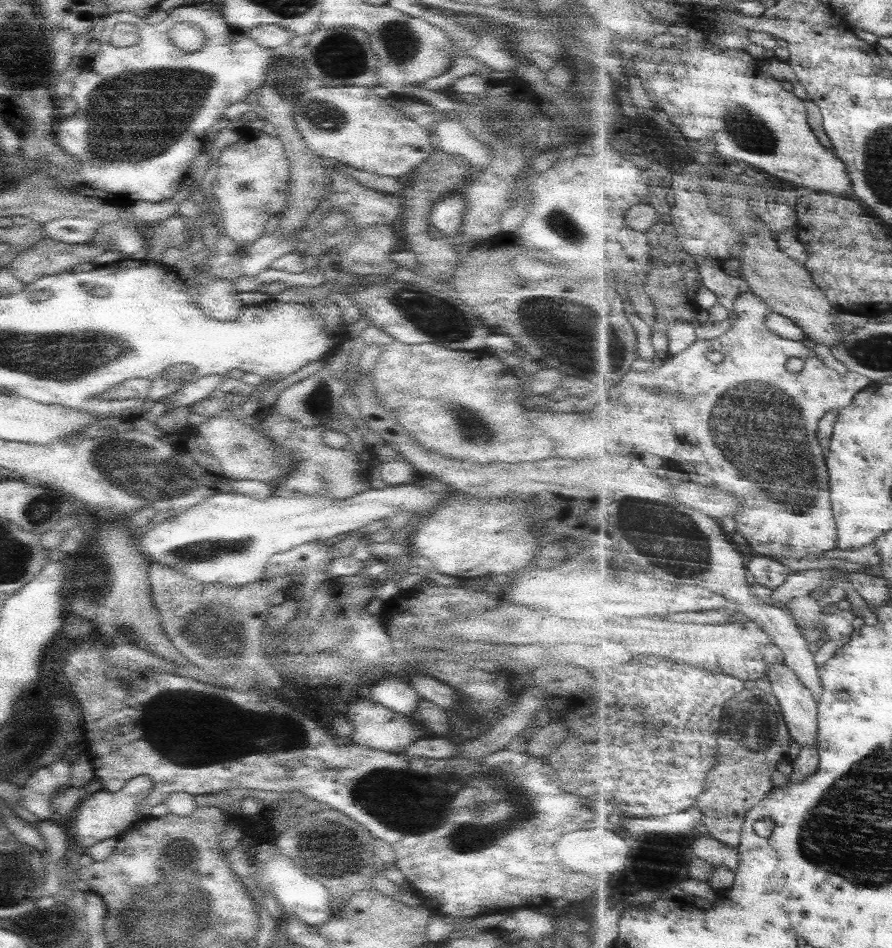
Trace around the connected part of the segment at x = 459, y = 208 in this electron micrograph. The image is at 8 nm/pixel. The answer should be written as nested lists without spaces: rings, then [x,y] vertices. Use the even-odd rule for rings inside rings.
[[[464,191],[453,192],[434,206],[429,224],[437,228],[443,236],[455,237],[462,228],[466,209],[468,205]]]

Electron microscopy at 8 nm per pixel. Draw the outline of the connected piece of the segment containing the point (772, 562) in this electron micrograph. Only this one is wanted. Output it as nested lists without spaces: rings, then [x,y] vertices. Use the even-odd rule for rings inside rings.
[[[764,555],[754,557],[749,564],[749,570],[756,584],[771,588],[773,591],[782,586],[790,575],[796,573],[782,562]]]

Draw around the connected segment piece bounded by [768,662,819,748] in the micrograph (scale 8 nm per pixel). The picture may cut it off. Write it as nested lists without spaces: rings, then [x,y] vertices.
[[[785,662],[769,665],[769,681],[777,699],[784,707],[784,716],[791,735],[803,748],[818,744],[819,700],[800,679],[799,674]]]

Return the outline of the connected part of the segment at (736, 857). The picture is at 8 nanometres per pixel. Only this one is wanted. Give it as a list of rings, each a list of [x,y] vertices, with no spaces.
[[[712,835],[700,836],[695,842],[693,852],[696,857],[711,862],[717,868],[726,866],[734,872],[740,870],[741,856],[738,848],[732,848]]]

